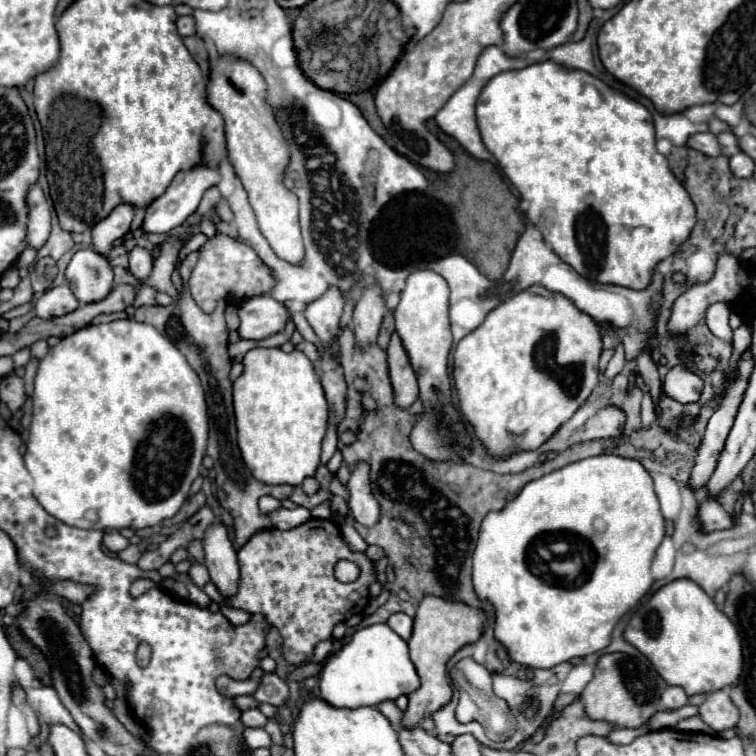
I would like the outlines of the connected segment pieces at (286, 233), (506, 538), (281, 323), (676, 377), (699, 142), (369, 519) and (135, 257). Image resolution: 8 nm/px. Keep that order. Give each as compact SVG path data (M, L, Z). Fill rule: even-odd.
M219 56L217 60L211 60L211 78L207 92L209 104L217 112L221 112L225 120L229 160L249 194L263 236L279 258L293 264L301 262L305 250L299 228L299 202L297 196L283 186L283 172L289 164L289 146L275 122L273 110L265 102L267 84L263 76L243 60L237 60L233 56Z
M601 454L601 456L591 456L577 460L573 464L567 464L551 474L545 474L533 482L529 482L513 500L507 502L507 506L499 512L489 512L481 524L477 548L473 554L473 586L479 598L485 598L493 604L495 608L495 620L493 620L493 630L495 638L507 648L509 656L513 662L529 666L529 668L553 668L561 662L567 662L571 658L583 658L587 654L595 654L603 648L609 646L611 632L615 624L627 614L651 588L653 584L653 574L651 574L651 560L655 556L655 550L663 542L665 536L665 520L659 510L659 502L653 490L653 478L649 472L641 466L639 460L629 460L613 454ZM547 544L567 544L567 556L559 554L541 554L541 548L547 548Z
M255 296L239 304L239 336L245 340L265 340L285 328L291 312L271 296Z
M685 364L673 366L663 378L663 394L677 402L697 402L703 390L703 380L699 374L687 370Z
M711 132L693 134L693 136L687 140L685 146L693 148L693 150L699 150L699 152L703 152L703 154L707 154L707 156L719 156L719 154L721 154L721 146L719 146L719 142L717 142L717 136L711 134Z
M359 462L359 466L353 468L351 478L347 482L347 490L353 518L365 526L373 526L379 518L379 504L371 492L367 462Z
M135 246L131 252L129 252L129 270L133 272L133 276L137 280L145 280L151 272L151 266L153 266L153 256L147 248L141 248L141 246Z

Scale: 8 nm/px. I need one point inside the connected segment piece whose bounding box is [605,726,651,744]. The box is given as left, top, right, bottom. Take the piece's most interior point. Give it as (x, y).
(620, 736)

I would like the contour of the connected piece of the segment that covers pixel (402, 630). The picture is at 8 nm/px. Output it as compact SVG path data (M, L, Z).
M397 612L393 614L387 624L391 626L391 630L395 630L403 640L409 640L411 638L411 632L413 632L413 618L403 614L403 612Z

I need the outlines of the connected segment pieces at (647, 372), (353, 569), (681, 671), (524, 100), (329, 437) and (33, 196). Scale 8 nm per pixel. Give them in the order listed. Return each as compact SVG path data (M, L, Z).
M643 352L643 354L637 358L637 372L643 376L645 384L649 386L649 392L651 392L651 396L653 396L655 408L659 410L659 396L661 396L661 378L659 378L657 366L655 366L655 362L651 360L649 352Z
M341 560L335 566L335 578L341 582L353 582L357 576L359 576L359 568L349 560Z
M689 578L661 586L643 602L629 618L623 638L649 658L667 684L681 686L687 696L731 686L743 668L741 638L733 622L715 606L705 590Z
M547 60L539 64L531 64L523 70L511 70L511 72L501 72L495 78L489 80L489 84L483 88L479 102L477 102L477 122L481 130L483 144L487 150L495 156L495 160L501 170L503 170L510 184L521 194L521 198L527 204L527 218L533 222L533 226L541 232L543 240L553 248L553 252L569 264L575 272L579 272L583 278L587 278L591 284L617 284L617 286L627 286L633 290L645 290L651 284L651 276L655 272L655 266L673 256L677 248L689 238L695 222L697 222L697 212L695 204L689 198L687 190L683 184L675 178L675 174L669 170L667 158L657 152L655 148L655 128L651 122L651 112L627 98L625 94L615 92L607 84L603 84L599 78L587 74L587 72L575 72L575 70L565 70L559 64Z
M331 422L327 428L327 434L323 438L323 452L321 452L321 464L327 464L333 452L337 450L337 426Z
M39 184L31 186L27 194L27 204L29 204L29 228L27 228L27 244L31 248L41 248L51 232L51 212L49 204L43 196L43 190Z

